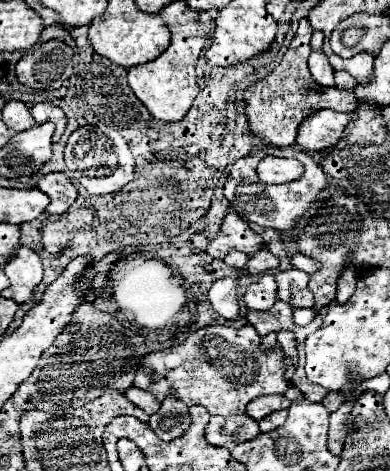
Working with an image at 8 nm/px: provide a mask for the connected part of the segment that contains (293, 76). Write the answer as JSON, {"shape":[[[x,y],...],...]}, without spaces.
{"shape":[[[307,18],[299,20],[299,32],[291,40],[289,48],[285,50],[285,58],[279,62],[279,66],[249,86],[243,94],[243,104],[245,104],[245,116],[249,122],[249,130],[253,136],[261,138],[267,144],[273,144],[277,148],[287,148],[295,142],[295,132],[301,124],[303,118],[311,116],[313,112],[321,108],[331,108],[335,112],[353,112],[359,106],[359,100],[355,98],[353,90],[341,90],[335,86],[319,86],[309,74],[307,68],[307,58],[311,54],[311,24]]]}

